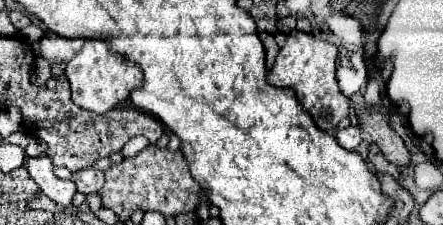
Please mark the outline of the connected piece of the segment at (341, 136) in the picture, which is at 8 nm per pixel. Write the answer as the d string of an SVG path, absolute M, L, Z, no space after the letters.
M348 126L344 130L338 130L336 138L338 138L338 142L340 142L342 148L356 150L356 146L362 142L362 132L360 132L358 126Z

